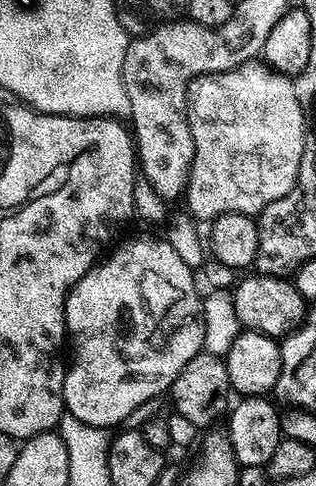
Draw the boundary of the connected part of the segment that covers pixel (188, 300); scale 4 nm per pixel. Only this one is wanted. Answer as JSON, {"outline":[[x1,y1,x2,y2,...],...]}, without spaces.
{"outline":[[163,237,132,238,129,242,118,246,103,260,97,261,95,266,91,266,86,272,86,276,82,276,82,280,78,280,78,284,74,284,64,305,64,325,67,337,70,339,70,365,64,372,64,408,67,413,77,417,82,423,103,428,111,428,110,426,116,425,119,427,126,423,130,412,138,408,140,404,150,400,151,397,158,398,167,395,171,391,178,372,182,372,182,368,186,368,186,364,190,364,190,360,194,360,194,356,204,350,202,294,196,291,196,278,192,275,195,274,193,267,186,265,178,257,178,252,174,252,174,248,170,248,170,244]]}

